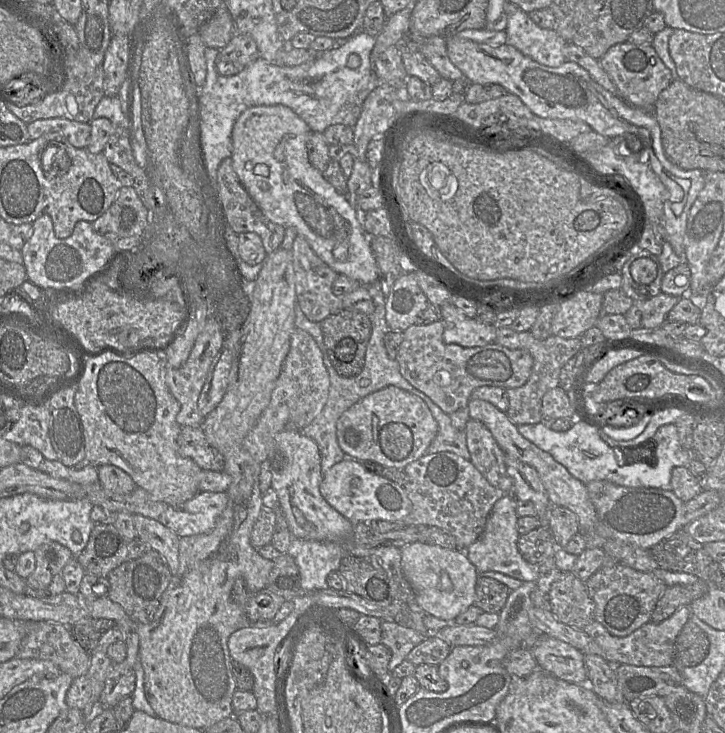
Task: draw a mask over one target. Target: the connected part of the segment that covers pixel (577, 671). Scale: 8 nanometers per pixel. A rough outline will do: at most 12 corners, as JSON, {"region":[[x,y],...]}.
{"region":[[540,634],[530,650],[538,667],[577,685],[585,655]]}

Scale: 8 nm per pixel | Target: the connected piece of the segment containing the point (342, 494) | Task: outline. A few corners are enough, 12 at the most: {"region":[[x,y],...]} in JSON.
{"region":[[344,458],[323,474],[326,502],[351,523],[400,521],[402,486]]}

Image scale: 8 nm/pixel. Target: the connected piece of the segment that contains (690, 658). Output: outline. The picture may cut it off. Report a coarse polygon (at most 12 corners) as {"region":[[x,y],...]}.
{"region":[[689,619],[676,637],[673,664],[696,666],[708,649],[705,633]]}

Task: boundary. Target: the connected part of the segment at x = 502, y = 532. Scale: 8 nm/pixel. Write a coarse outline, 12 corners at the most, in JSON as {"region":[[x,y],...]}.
{"region":[[505,495],[465,550],[478,573],[536,582],[517,548],[516,499]]}

